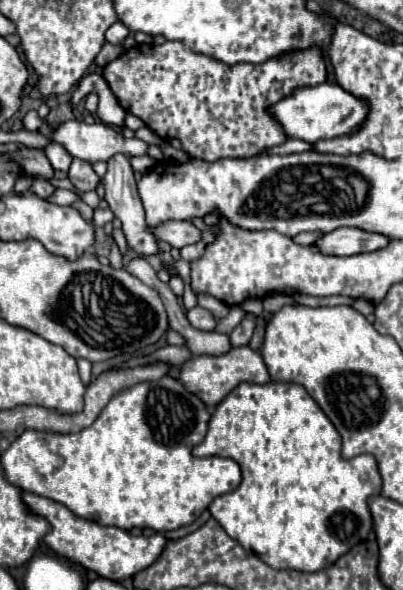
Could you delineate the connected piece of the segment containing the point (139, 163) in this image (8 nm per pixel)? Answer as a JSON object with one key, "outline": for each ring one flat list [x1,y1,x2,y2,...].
{"outline":[[129,156,129,162,131,162,131,168,141,174,145,174,147,170,151,170,151,166,155,166,155,160,147,156]]}

